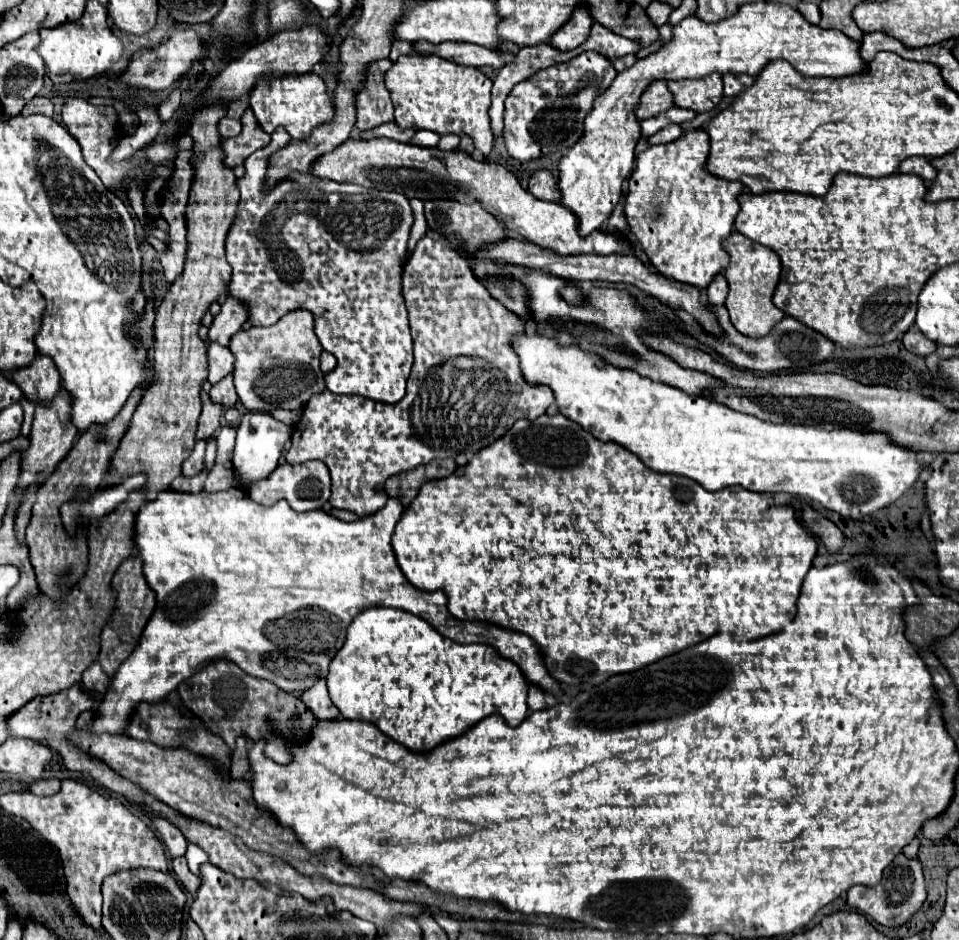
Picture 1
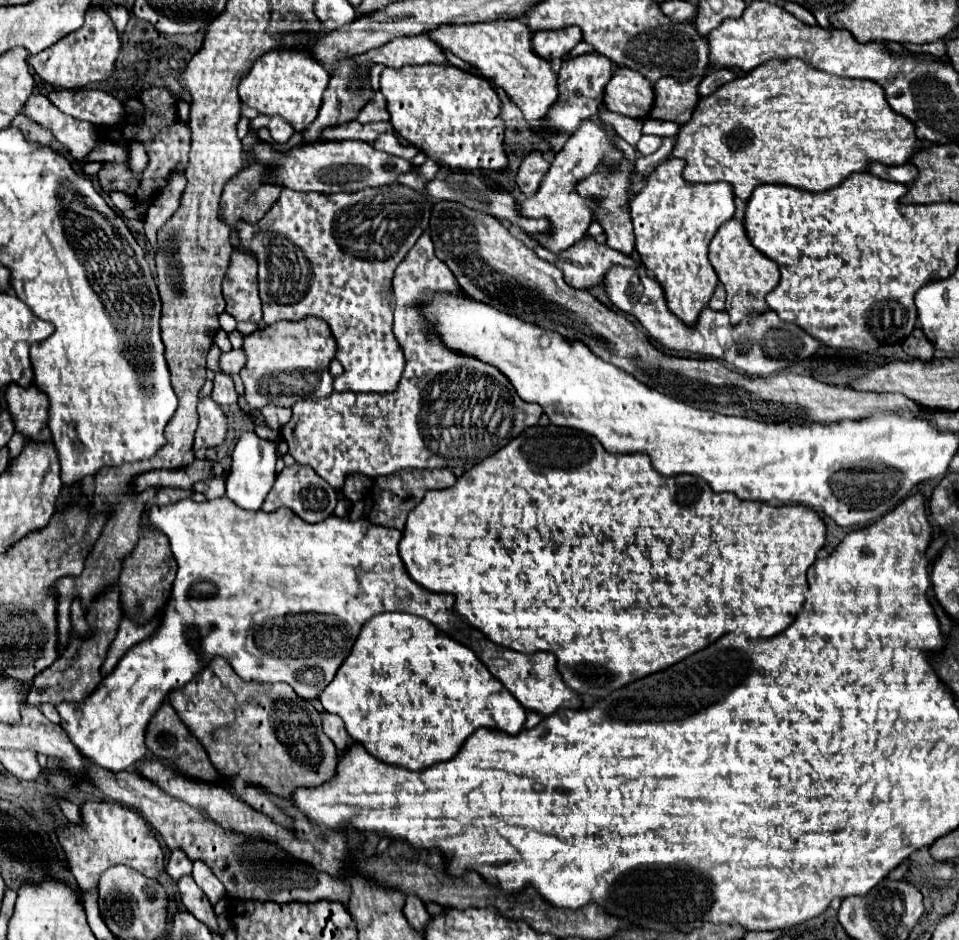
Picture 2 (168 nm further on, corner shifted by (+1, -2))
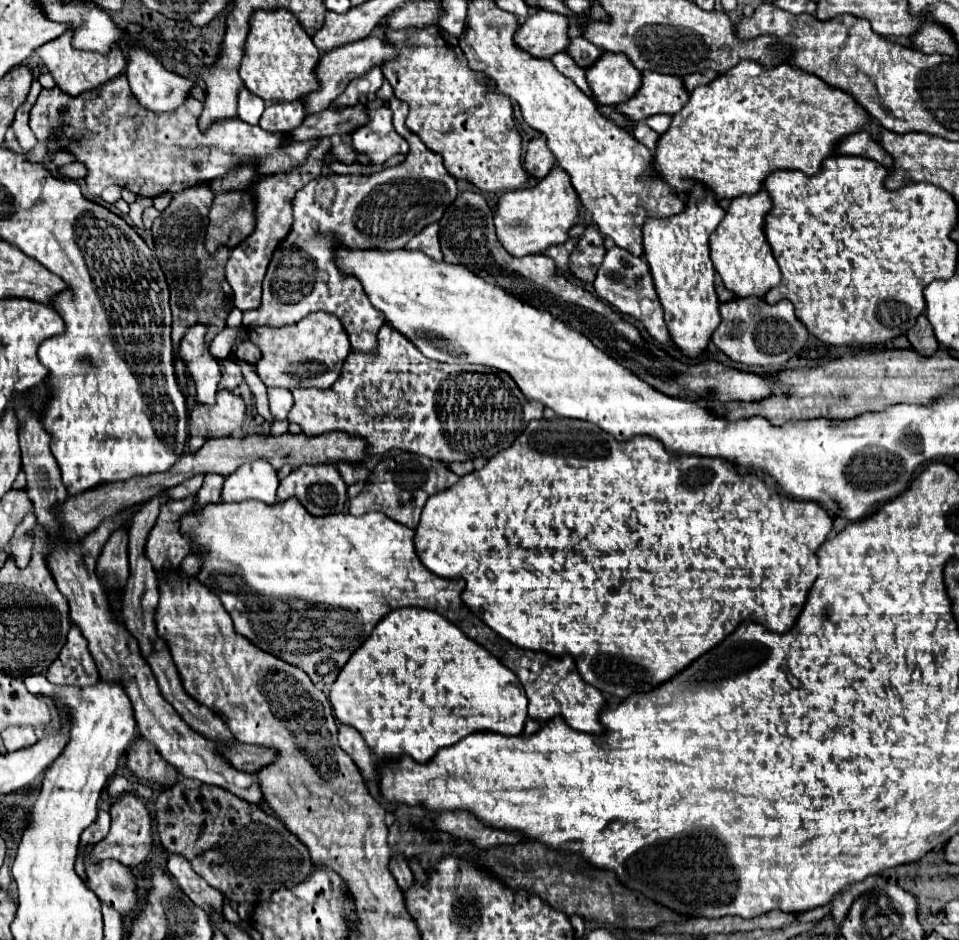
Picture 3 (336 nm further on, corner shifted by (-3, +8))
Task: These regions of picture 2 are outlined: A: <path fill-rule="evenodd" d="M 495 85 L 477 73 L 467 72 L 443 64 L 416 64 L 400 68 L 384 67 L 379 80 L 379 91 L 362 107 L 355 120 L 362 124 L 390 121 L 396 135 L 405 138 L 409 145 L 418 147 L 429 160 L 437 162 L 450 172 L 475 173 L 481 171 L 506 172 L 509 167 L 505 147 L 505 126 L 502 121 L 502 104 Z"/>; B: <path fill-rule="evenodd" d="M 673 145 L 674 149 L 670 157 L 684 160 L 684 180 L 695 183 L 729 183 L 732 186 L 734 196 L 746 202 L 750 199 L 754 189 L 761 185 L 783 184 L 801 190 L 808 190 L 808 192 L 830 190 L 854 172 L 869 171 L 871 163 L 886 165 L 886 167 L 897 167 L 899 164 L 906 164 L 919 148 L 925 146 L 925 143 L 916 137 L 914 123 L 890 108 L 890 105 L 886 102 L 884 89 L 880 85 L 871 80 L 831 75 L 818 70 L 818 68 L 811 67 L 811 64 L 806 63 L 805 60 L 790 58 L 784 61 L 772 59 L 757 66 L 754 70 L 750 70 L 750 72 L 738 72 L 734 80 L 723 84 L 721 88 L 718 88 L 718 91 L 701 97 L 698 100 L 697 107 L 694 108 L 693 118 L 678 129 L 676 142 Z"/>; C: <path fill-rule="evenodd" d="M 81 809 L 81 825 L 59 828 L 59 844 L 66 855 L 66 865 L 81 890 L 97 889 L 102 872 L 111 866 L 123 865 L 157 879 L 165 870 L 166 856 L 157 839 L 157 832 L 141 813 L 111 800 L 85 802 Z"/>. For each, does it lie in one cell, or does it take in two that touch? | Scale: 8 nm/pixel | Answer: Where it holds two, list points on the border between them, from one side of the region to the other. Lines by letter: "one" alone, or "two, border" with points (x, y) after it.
A: two, border (378, 91), (386, 102), (390, 120)
B: one
C: one

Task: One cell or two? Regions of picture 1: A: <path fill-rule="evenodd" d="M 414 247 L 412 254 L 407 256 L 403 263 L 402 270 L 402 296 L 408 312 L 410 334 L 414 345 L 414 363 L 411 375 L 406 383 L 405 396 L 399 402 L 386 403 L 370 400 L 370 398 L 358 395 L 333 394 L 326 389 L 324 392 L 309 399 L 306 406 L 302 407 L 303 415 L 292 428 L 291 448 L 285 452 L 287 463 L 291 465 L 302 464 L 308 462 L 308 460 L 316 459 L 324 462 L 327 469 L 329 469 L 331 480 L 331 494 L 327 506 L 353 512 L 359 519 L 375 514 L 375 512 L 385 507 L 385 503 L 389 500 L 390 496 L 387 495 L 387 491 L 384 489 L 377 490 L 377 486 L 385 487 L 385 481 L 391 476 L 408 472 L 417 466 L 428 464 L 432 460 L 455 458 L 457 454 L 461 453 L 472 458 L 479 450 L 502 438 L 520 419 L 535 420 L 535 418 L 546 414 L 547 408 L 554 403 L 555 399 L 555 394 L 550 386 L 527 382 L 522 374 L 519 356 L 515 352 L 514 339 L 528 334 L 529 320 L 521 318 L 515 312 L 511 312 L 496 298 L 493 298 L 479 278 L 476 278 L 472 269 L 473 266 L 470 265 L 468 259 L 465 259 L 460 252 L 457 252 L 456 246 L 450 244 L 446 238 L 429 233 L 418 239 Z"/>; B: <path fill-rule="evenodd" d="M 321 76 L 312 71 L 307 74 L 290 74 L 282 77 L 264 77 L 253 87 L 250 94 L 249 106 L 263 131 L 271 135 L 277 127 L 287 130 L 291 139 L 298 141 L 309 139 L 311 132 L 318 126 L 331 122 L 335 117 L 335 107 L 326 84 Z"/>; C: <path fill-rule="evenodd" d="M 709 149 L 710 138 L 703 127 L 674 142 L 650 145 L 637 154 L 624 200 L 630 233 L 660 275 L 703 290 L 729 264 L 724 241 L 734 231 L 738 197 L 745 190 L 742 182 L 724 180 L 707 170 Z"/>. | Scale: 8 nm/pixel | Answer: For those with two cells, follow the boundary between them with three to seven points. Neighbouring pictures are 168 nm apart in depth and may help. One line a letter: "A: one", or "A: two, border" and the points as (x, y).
A: one
B: one
C: one

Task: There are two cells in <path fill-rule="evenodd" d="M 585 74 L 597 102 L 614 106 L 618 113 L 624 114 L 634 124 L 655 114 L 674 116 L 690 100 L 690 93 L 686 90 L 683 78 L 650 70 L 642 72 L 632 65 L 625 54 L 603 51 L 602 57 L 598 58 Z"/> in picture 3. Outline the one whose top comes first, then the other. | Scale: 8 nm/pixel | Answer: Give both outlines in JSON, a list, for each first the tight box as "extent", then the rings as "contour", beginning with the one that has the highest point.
[{"extent":[585,51,644,107],"contour":[[[605,51],[585,74],[597,102],[614,107],[636,95],[644,81],[642,71],[625,54]]]},{"extent":[615,70,690,124],"contour":[[[644,70],[642,74],[641,89],[629,101],[615,107],[634,124],[655,114],[674,116],[690,100],[690,93],[680,76],[650,70]]]}]

